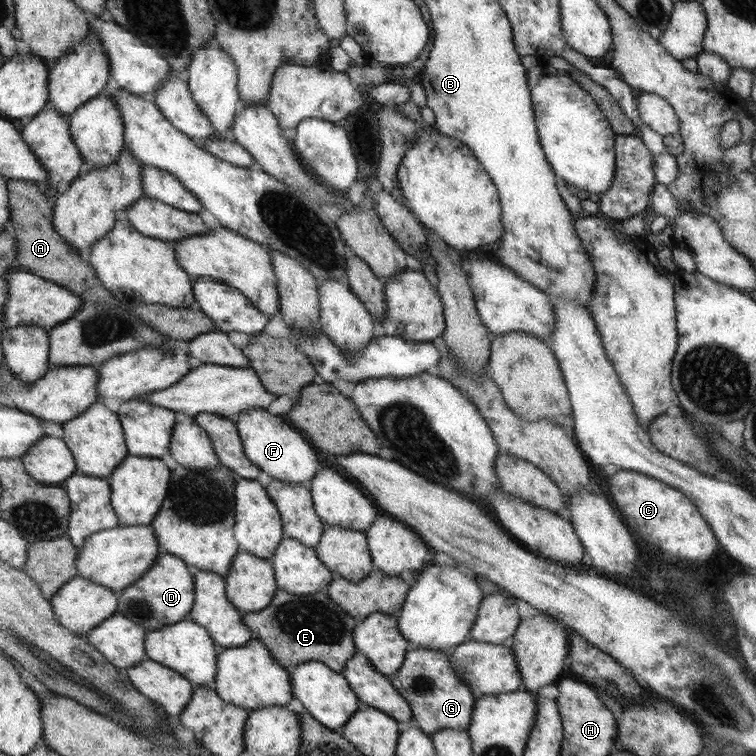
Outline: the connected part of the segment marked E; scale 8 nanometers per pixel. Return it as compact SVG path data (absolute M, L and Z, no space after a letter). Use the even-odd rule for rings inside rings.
M278 590L266 609L243 613L242 617L253 638L263 642L272 658L286 669L317 660L341 673L347 660L358 652L354 630L359 622L332 602L325 590L312 594L290 594Z

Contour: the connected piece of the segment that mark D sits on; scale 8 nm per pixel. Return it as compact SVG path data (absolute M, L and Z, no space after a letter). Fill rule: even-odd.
M159 552L155 564L134 585L118 593L117 612L140 623L147 631L160 630L184 621L194 602L194 579L188 565L174 554Z

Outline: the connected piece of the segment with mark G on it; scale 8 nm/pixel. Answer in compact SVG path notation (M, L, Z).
M411 648L403 665L390 678L392 686L404 696L412 708L412 717L418 721L424 734L432 735L443 729L466 730L475 712L476 696L472 688L456 674L451 665L450 650Z

